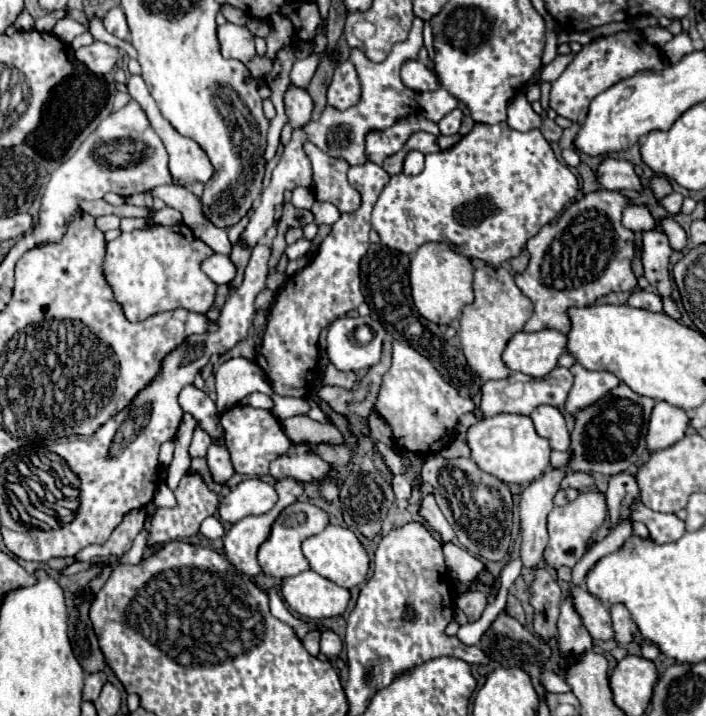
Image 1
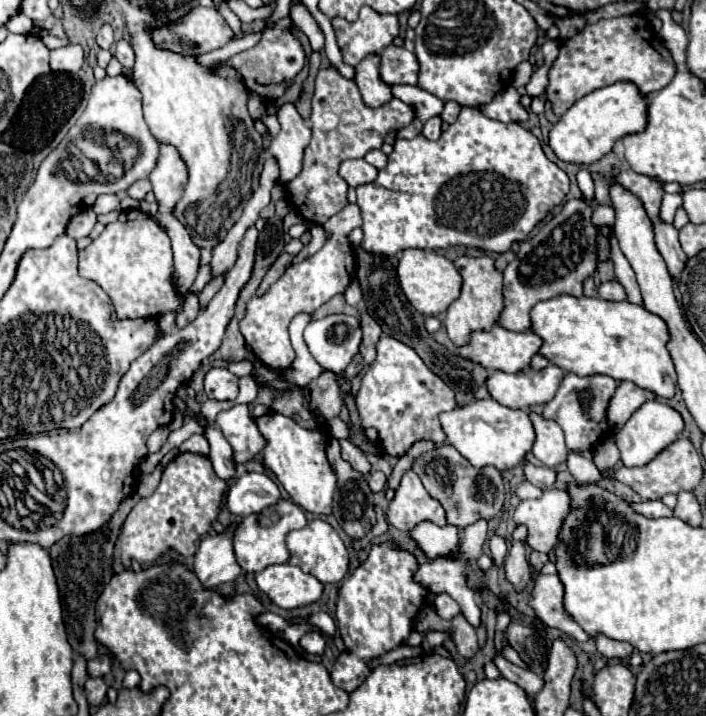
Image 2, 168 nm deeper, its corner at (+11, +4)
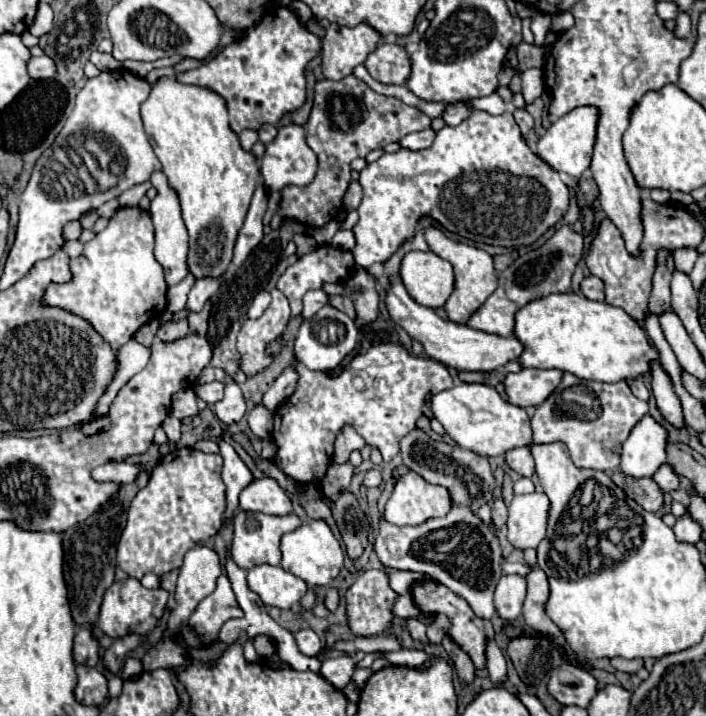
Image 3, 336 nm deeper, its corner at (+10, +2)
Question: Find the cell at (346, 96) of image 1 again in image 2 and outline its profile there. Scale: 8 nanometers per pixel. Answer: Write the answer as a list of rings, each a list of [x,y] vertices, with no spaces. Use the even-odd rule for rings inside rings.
[[[333,67],[320,70],[312,96],[312,140],[304,152],[304,170],[286,186],[290,198],[288,204],[306,222],[324,224],[324,220],[328,220],[348,204],[348,184],[338,176],[340,162],[348,158],[364,158],[366,152],[382,146],[388,130],[406,128],[412,120],[414,112],[402,100],[392,98],[380,108],[368,108],[354,80],[346,80]]]

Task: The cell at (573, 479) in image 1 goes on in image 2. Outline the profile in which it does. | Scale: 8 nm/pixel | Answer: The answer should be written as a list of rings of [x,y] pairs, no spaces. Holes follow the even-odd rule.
[[[524,462],[522,468],[524,468],[524,478],[526,478],[528,482],[532,482],[534,486],[542,488],[542,490],[544,490],[544,488],[550,488],[550,486],[554,484],[554,480],[556,480],[556,472],[554,472],[552,468],[534,466],[534,464],[530,464],[530,462]]]

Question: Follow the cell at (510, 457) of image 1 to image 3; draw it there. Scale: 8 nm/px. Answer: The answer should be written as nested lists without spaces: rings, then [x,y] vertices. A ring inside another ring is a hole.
[[[457,382],[451,390],[433,396],[433,414],[455,444],[479,456],[505,456],[509,450],[529,446],[533,440],[529,416],[523,408],[505,402],[493,386]]]

